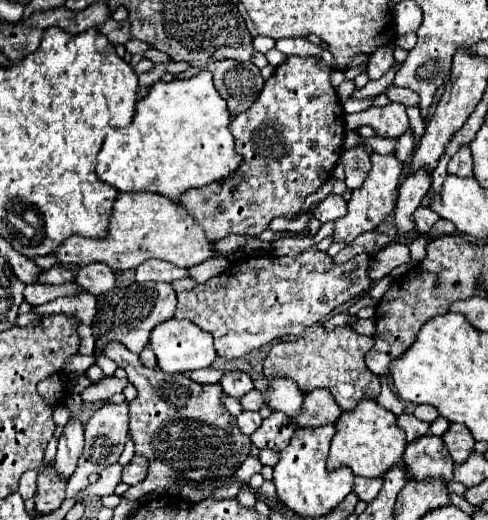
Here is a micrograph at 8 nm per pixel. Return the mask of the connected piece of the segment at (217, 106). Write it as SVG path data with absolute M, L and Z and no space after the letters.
M200 71L198 75L182 81L178 79L170 83L158 81L152 85L150 93L138 101L132 125L124 129L114 129L106 135L104 145L98 153L96 173L104 183L116 187L122 193L150 191L176 201L188 189L222 181L238 169L238 165L242 163L242 155L234 151L234 137L228 125L230 125L230 113L226 101L214 89L210 71Z

